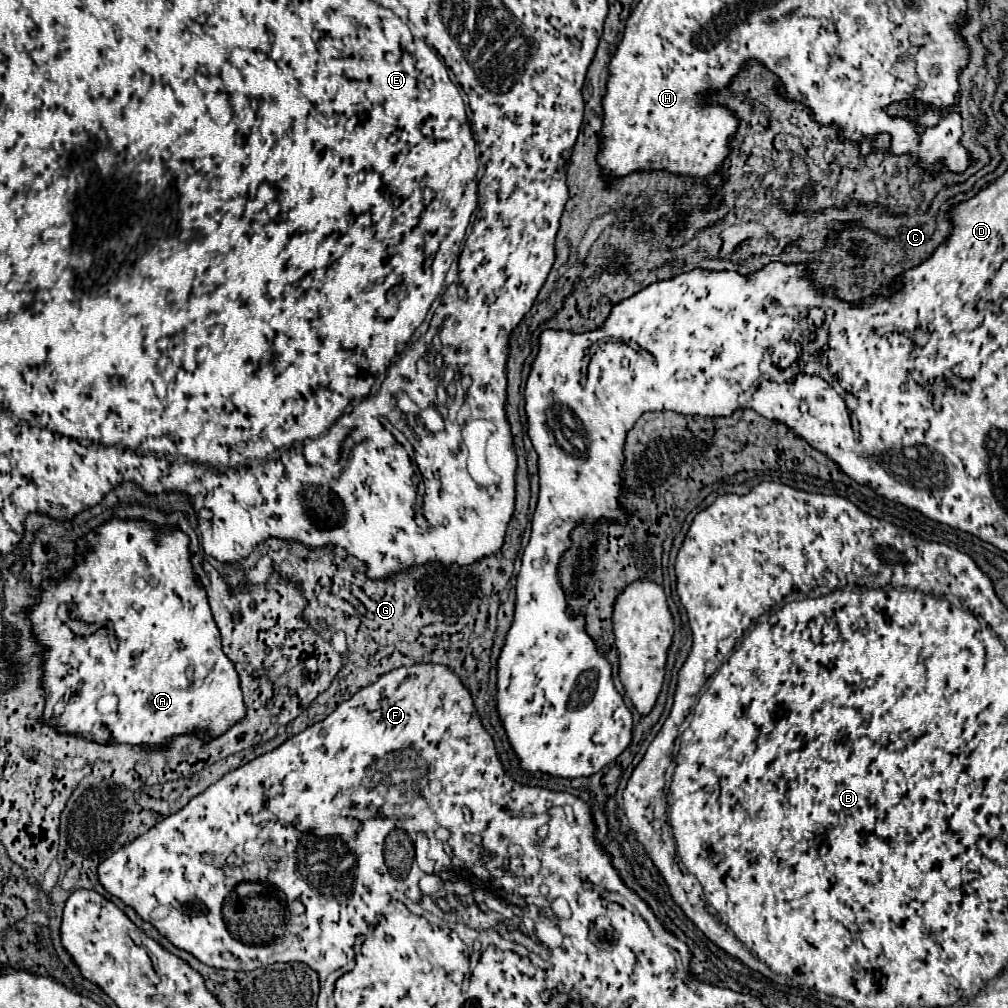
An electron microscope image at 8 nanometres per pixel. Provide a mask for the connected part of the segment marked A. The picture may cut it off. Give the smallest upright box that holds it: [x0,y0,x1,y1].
[28,518,246,748]

